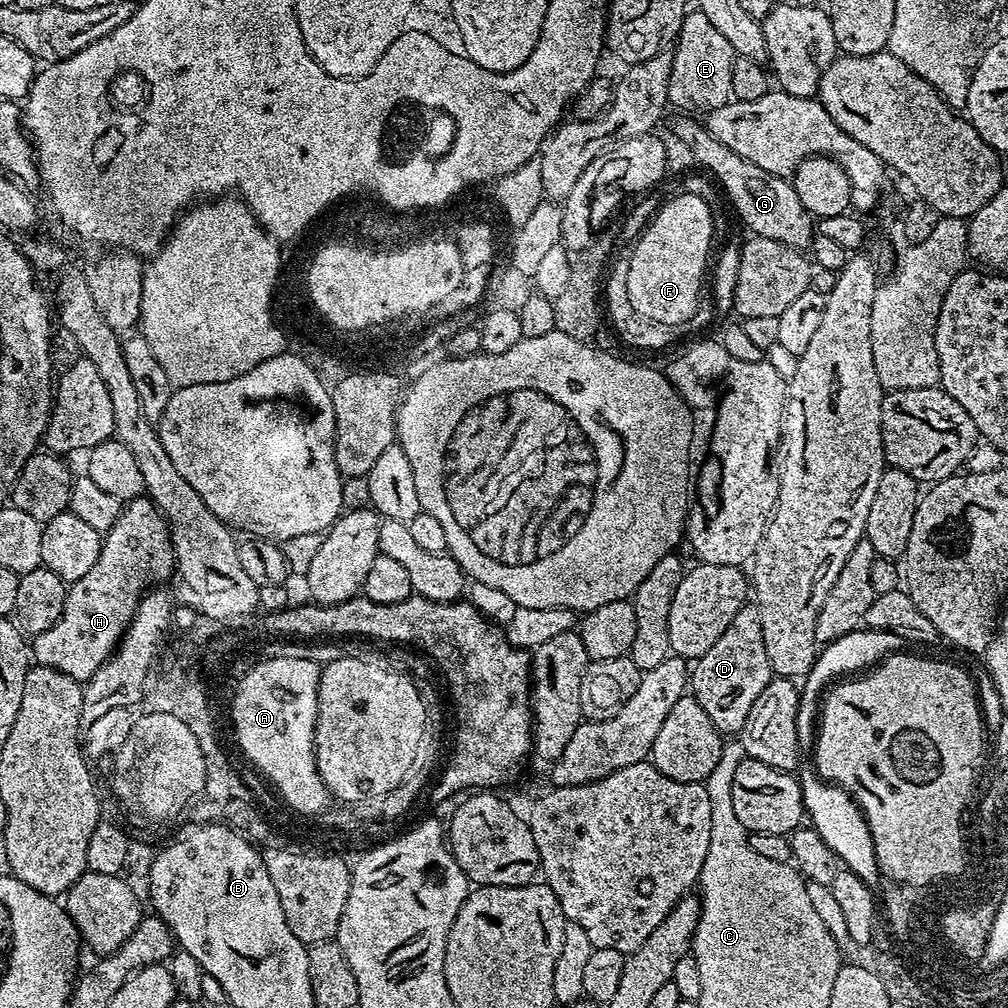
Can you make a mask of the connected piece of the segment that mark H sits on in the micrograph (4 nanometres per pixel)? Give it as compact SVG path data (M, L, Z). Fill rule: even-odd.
M141 498L139 500L127 501L127 504L121 511L118 522L114 524L109 532L103 533L102 539L104 541L104 545L98 554L98 562L94 562L94 570L90 570L90 574L86 574L86 578L71 581L62 618L59 620L59 622L57 622L57 624L55 624L54 627L51 627L50 630L46 630L45 632L37 632L31 637L30 652L34 657L35 663L39 665L39 667L57 668L58 671L60 671L62 674L66 674L70 678L74 678L75 680L81 682L87 682L96 675L99 669L103 667L108 660L112 659L113 653L116 651L120 641L124 637L124 633L127 632L132 621L136 619L136 613L142 601L145 599L146 593L149 591L147 588L150 587L151 584L158 583L159 580L166 579L167 576L172 572L172 544L170 541L168 541L168 524L163 520L162 517L160 517L160 515L162 515L161 509L157 507L157 505L153 503L151 499Z

